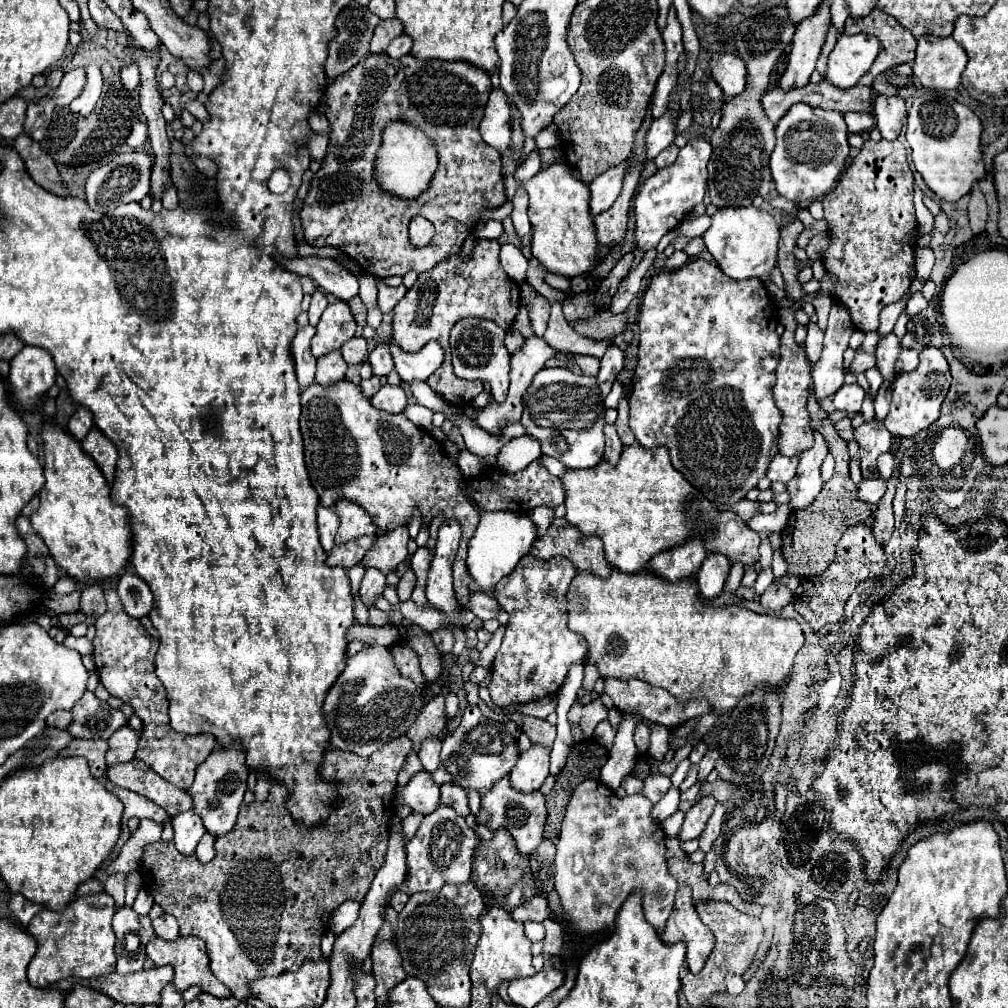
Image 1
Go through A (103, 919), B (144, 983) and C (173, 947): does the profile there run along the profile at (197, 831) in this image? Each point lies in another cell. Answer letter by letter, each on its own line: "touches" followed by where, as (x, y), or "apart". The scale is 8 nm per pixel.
A: apart
B: apart
C: apart

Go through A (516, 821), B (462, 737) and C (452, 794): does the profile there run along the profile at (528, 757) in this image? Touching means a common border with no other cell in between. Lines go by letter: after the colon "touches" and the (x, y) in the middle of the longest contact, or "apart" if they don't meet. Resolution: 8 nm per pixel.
A: touches (519, 789)
B: touches (514, 763)
C: apart

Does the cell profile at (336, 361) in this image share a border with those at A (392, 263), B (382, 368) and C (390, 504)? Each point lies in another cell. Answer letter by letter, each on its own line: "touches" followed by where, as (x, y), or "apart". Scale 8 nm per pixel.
A: apart
B: apart
C: touches (328, 384)

